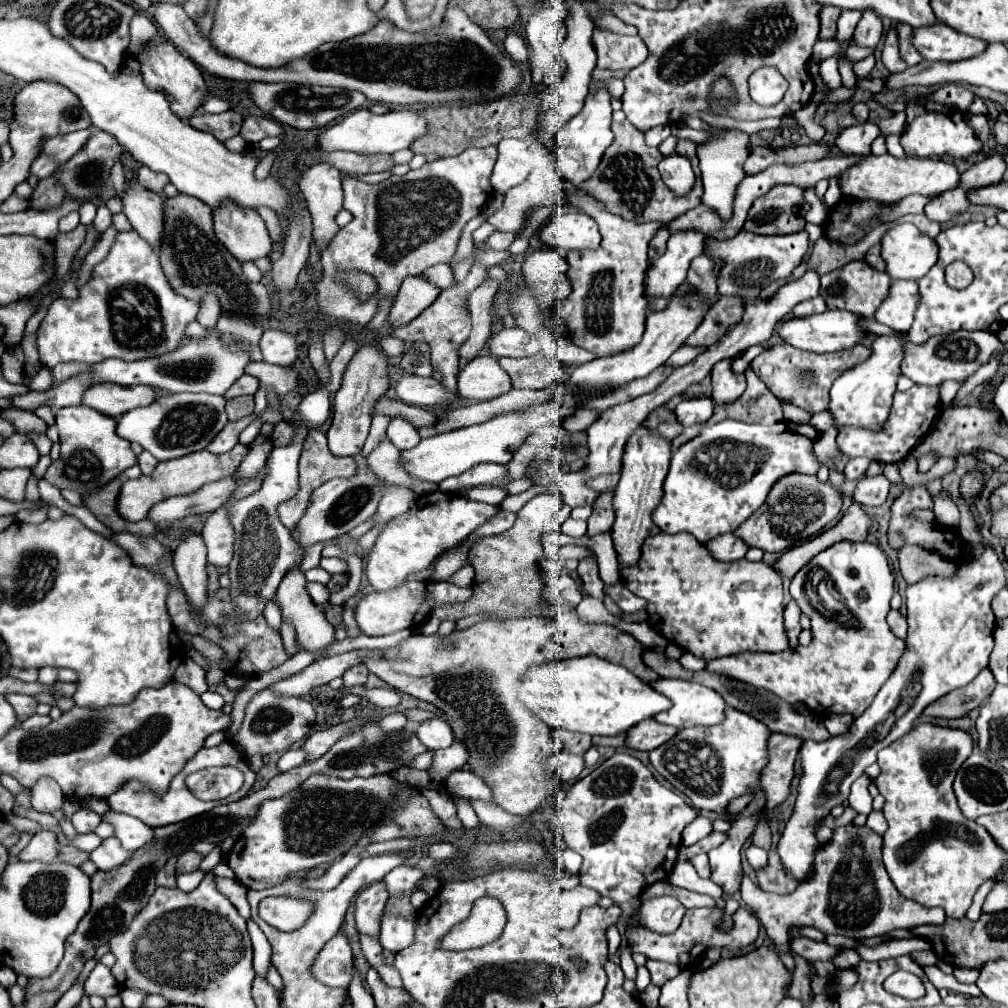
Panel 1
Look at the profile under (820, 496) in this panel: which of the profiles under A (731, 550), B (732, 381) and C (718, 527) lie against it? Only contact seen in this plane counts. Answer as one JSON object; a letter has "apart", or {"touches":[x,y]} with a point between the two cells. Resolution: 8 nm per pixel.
{"A":{"touches":[741,538]},"B":"apart","C":{"touches":[769,491]}}

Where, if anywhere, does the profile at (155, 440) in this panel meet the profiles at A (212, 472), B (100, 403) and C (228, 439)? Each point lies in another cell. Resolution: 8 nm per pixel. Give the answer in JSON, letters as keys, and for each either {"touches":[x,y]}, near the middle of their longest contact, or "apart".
{"A":{"touches":[183,455]},"B":{"touches":[140,406]},"C":{"touches":[217,434]}}

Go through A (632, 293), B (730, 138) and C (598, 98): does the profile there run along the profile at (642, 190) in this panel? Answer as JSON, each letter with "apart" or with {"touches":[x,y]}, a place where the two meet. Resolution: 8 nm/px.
{"A":{"touches":[616,214]},"B":{"touches":[700,173]},"C":{"touches":[602,156]}}

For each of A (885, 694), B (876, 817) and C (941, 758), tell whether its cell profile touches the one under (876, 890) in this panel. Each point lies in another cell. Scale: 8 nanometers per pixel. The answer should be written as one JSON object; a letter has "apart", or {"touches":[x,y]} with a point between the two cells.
{"A":{"touches":[814,867]},"B":{"touches":[873,830]},"C":{"touches":[898,890]}}

